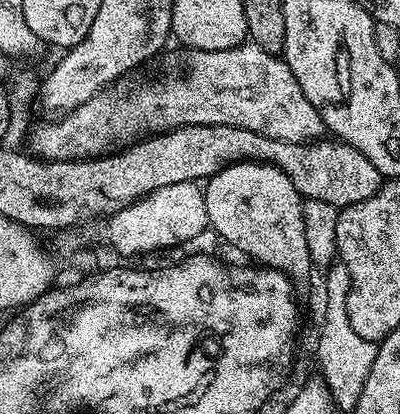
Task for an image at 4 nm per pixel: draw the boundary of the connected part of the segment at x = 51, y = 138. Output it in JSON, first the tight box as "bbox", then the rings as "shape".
{"bbox":[31,43,325,161],"shape":[[[251,43],[235,45],[229,49],[222,51],[202,51],[201,49],[188,49],[184,57],[184,77],[168,77],[165,81],[156,81],[153,85],[136,85],[133,89],[120,89],[117,93],[113,91],[105,91],[97,93],[95,97],[91,97],[79,105],[76,109],[71,109],[69,113],[57,116],[55,119],[48,119],[45,125],[40,125],[32,133],[32,149],[31,152],[35,156],[46,161],[70,161],[73,159],[87,159],[100,154],[112,145],[115,141],[119,143],[131,143],[141,135],[153,133],[163,133],[165,129],[176,129],[180,125],[225,125],[226,127],[242,127],[246,131],[258,131],[258,135],[266,135],[272,139],[286,139],[287,141],[314,141],[325,136],[324,120],[322,115],[318,115],[318,111],[314,111],[314,103],[310,103],[310,99],[306,99],[306,95],[302,95],[302,87],[298,87],[298,79],[294,79],[294,71],[290,71],[290,67],[285,63],[283,56],[267,53],[262,51],[262,47]]]}

